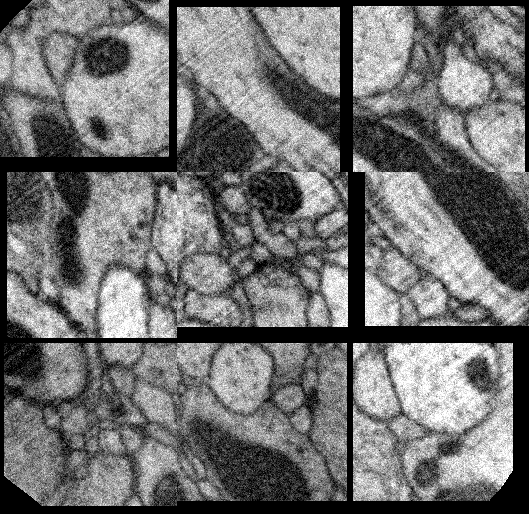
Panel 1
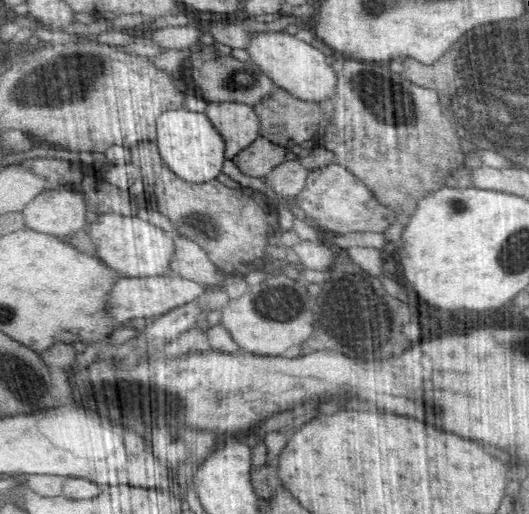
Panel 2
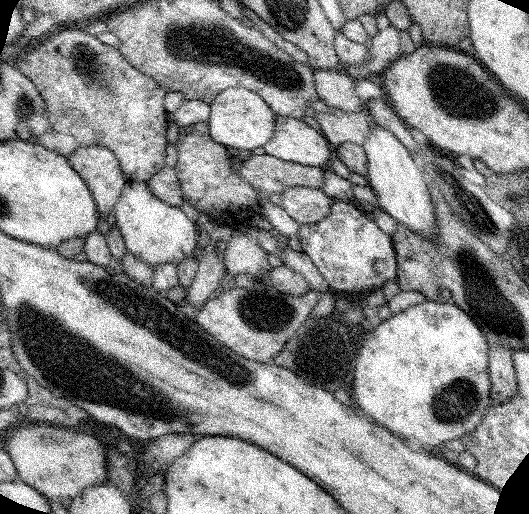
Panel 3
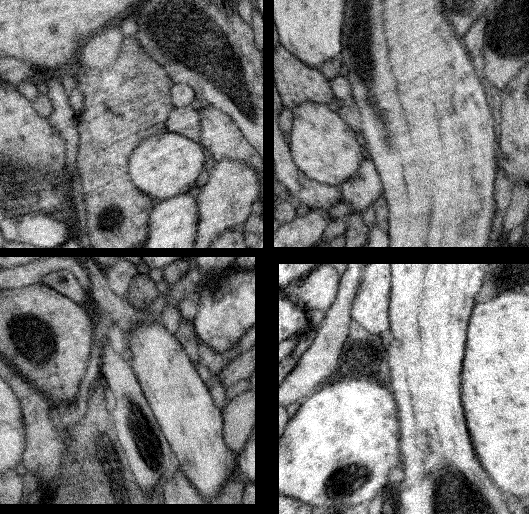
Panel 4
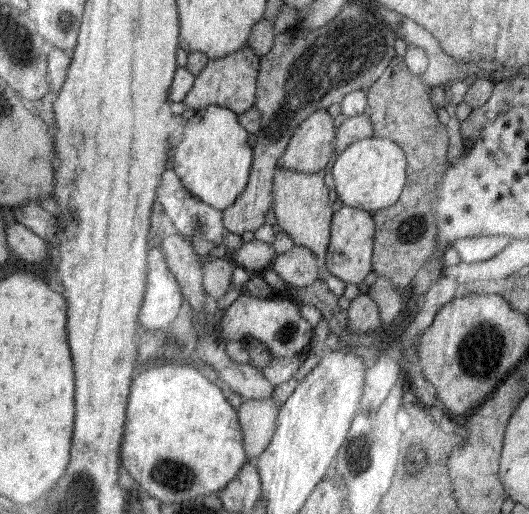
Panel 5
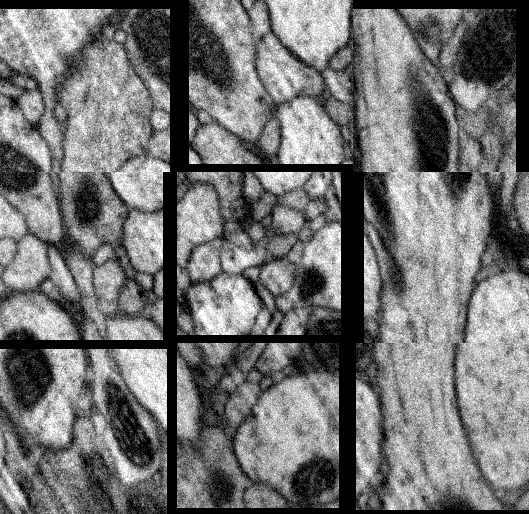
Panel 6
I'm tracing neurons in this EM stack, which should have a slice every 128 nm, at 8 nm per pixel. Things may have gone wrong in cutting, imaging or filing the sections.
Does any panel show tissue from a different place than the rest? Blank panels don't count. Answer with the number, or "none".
none

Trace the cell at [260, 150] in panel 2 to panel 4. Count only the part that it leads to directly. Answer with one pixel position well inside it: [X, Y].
[227, 199]

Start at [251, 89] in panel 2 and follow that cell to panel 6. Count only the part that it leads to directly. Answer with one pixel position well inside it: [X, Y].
[107, 279]

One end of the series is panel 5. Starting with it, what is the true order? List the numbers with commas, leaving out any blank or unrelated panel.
5, 4, 6, 3, 1, 2

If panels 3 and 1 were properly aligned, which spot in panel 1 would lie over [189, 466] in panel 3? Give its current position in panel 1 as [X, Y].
[385, 71]

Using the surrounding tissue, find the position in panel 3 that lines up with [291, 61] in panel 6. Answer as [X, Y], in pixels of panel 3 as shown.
[87, 198]

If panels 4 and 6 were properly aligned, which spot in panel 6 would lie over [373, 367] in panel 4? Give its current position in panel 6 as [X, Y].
[366, 353]

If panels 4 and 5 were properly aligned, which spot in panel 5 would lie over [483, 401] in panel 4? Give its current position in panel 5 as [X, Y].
[53, 396]

